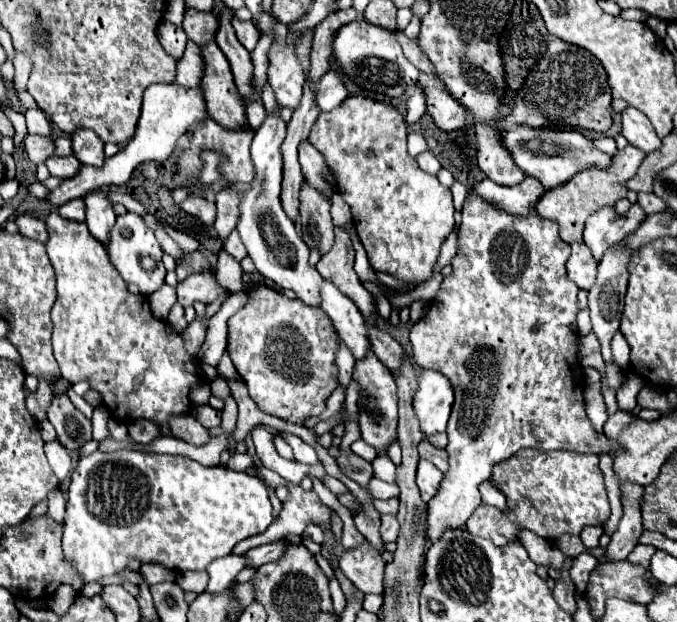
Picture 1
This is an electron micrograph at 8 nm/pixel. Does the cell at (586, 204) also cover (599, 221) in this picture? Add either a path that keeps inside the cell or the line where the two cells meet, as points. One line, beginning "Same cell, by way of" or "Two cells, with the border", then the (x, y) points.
Two cells, with the border (584, 243), (583, 233), (585, 230), (587, 219), (592, 214), (594, 214), (594, 212), (600, 211), (601, 209), (607, 207), (614, 207)

